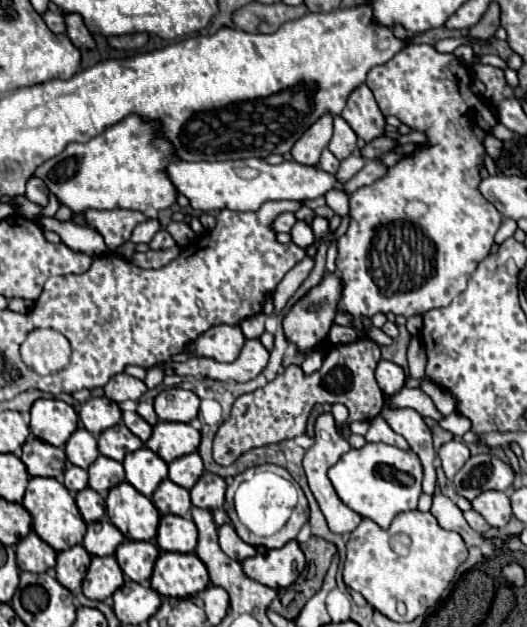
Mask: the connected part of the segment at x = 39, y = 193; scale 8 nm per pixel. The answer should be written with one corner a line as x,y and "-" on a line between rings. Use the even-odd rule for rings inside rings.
31,177
27,181
27,191
25,191
27,199
37,203
39,207
45,207
49,203
49,191
45,189
45,185
41,185
41,181
37,181
35,177

